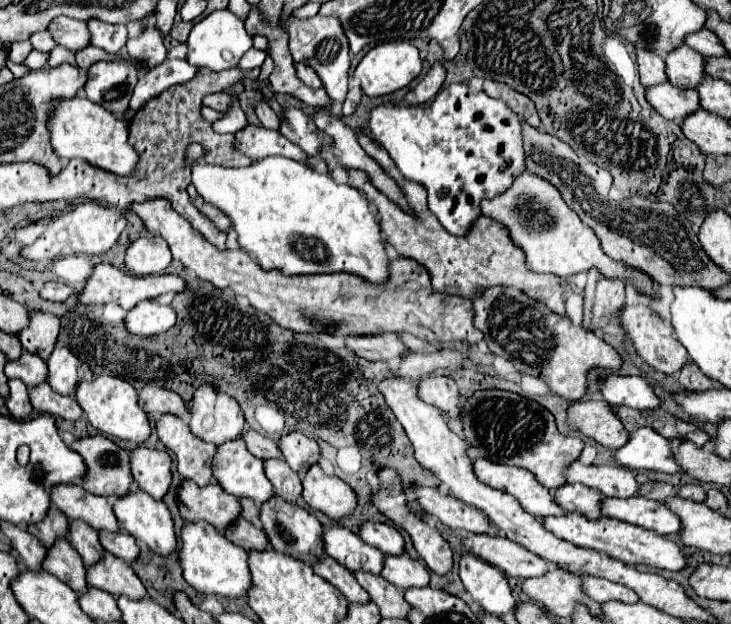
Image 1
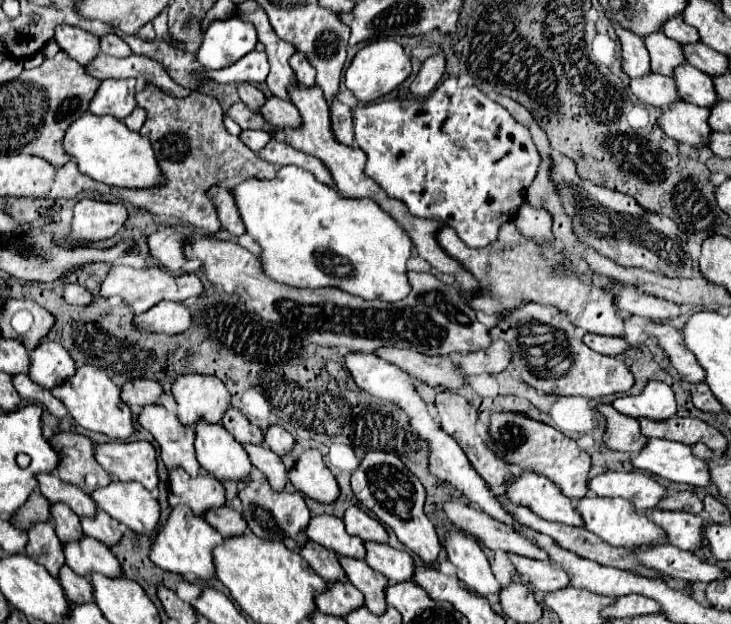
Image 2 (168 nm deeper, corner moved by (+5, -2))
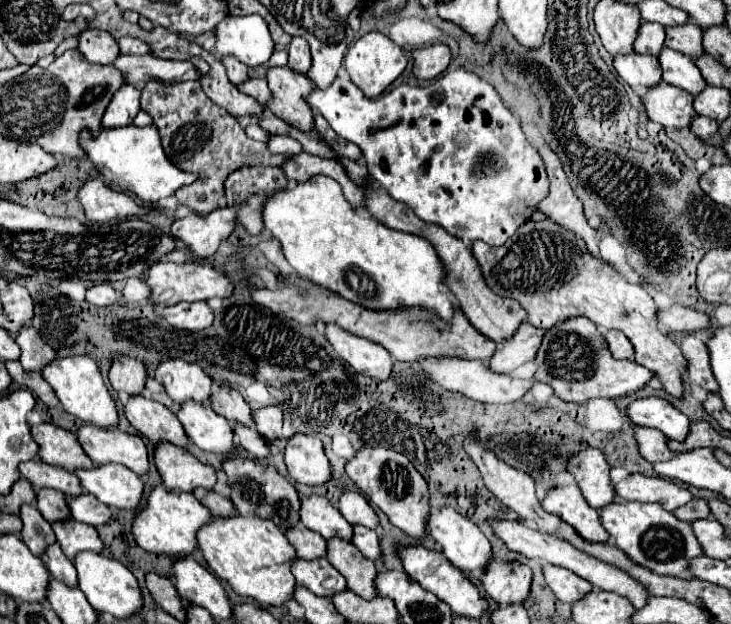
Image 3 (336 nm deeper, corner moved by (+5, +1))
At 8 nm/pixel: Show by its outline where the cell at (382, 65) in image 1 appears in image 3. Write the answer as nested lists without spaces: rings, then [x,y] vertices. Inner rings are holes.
[[[367,33],[359,41],[351,45],[351,49],[345,55],[345,69],[349,71],[351,81],[363,91],[365,97],[377,97],[381,95],[407,67],[407,57],[399,45],[395,45],[387,35],[383,33]]]

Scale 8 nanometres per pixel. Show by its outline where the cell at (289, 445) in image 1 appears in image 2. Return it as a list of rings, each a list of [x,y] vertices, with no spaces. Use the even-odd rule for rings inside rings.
[[[269,426],[265,432],[263,432],[263,440],[265,444],[279,456],[283,456],[285,452],[289,452],[293,448],[293,436],[281,428],[281,426]]]

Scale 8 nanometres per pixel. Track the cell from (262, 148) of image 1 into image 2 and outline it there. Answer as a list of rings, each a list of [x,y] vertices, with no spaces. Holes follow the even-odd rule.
[[[271,138],[271,142],[259,152],[259,156],[275,166],[299,166],[303,170],[309,170],[315,174],[315,178],[319,178],[319,182],[333,186],[331,172],[319,158],[303,154],[301,150],[295,150],[287,142],[279,142],[277,138]]]

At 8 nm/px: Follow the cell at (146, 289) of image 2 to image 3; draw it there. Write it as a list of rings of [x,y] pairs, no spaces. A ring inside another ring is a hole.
[[[195,261],[187,263],[153,263],[141,277],[151,289],[151,301],[159,305],[175,305],[179,301],[201,301],[209,297],[229,297],[233,293],[233,283],[217,273],[211,265],[201,265]]]

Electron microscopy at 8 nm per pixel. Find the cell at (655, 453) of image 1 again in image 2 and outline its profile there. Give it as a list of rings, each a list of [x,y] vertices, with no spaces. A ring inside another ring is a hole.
[[[649,440],[647,446],[633,458],[633,466],[671,482],[691,486],[709,486],[709,466],[697,458],[687,444],[671,440]]]

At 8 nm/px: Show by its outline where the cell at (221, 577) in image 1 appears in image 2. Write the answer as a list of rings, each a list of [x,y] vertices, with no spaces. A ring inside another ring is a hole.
[[[175,506],[163,524],[163,528],[153,538],[149,558],[163,570],[181,574],[181,576],[197,576],[199,580],[209,580],[215,574],[213,566],[213,548],[223,542],[223,536],[205,522],[203,516],[191,514],[189,506]]]

